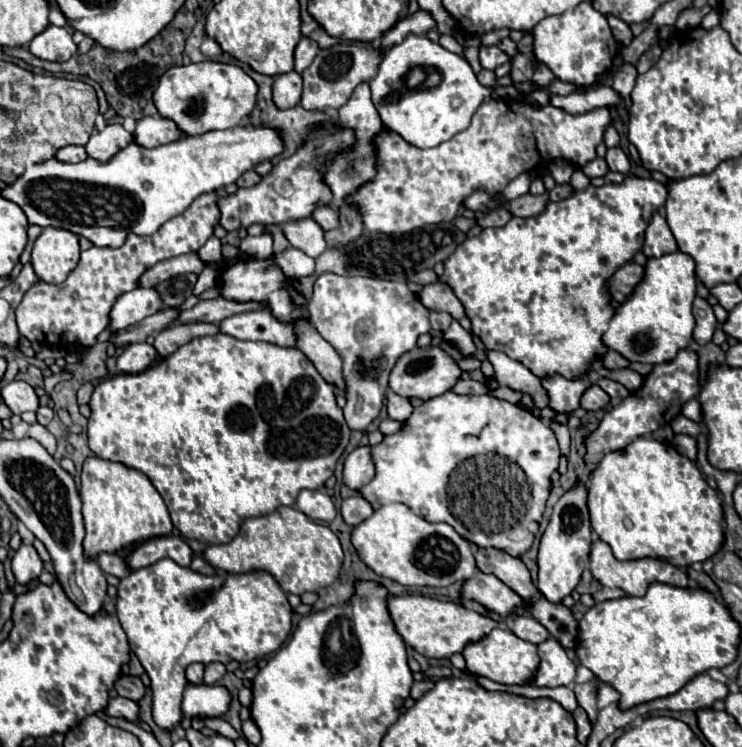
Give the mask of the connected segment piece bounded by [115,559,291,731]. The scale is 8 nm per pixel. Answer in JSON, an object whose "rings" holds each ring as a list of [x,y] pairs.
{"rings":[[[161,559],[149,567],[133,571],[129,577],[121,579],[117,587],[117,619],[127,635],[131,651],[137,655],[151,679],[153,693],[153,721],[165,729],[173,731],[181,721],[181,697],[187,685],[185,667],[199,661],[203,665],[219,661],[253,661],[277,651],[289,631],[291,631],[291,605],[277,585],[277,581],[265,571],[253,571],[243,575],[217,573],[213,577],[201,575],[189,567],[181,567],[171,559]]]}

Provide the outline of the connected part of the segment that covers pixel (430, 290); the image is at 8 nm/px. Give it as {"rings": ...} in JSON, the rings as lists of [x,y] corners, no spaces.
{"rings":[[[445,283],[425,285],[419,293],[419,301],[423,301],[429,311],[447,311],[453,319],[461,319],[465,315],[461,301]]]}

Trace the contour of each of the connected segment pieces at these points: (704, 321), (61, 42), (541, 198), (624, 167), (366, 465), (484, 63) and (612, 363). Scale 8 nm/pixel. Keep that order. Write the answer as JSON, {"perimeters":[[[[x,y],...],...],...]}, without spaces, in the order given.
{"perimeters":[[[[697,297],[693,301],[693,315],[695,315],[695,329],[693,329],[693,339],[699,345],[705,345],[711,341],[713,331],[717,327],[717,319],[713,315],[711,305],[707,303],[706,299]]],[[[49,25],[29,43],[29,51],[45,61],[67,61],[77,53],[77,45],[73,43],[71,33],[65,27]]],[[[527,193],[527,195],[521,195],[521,197],[513,199],[507,205],[507,209],[515,217],[535,217],[545,209],[545,205],[547,205],[547,193],[543,193],[543,195]]],[[[611,147],[611,149],[607,149],[605,161],[607,161],[607,165],[609,165],[611,171],[623,173],[623,175],[629,173],[629,159],[627,159],[627,155],[625,155],[619,147]]],[[[357,447],[353,453],[347,455],[345,467],[343,467],[343,483],[349,489],[361,489],[367,485],[375,475],[375,467],[371,461],[369,447]]],[[[481,47],[481,51],[479,51],[479,63],[483,69],[493,71],[495,67],[499,67],[507,61],[509,61],[509,57],[499,47]]],[[[613,349],[607,351],[607,355],[603,357],[603,365],[607,369],[623,369],[623,367],[629,367],[629,361],[625,357],[619,357],[619,353],[615,353]]]]}

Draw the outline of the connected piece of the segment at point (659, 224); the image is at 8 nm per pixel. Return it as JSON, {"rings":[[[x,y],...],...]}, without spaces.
{"rings":[[[661,213],[653,215],[651,225],[647,227],[645,245],[641,251],[647,259],[661,257],[663,253],[675,253],[677,251],[675,237],[673,237],[673,233],[671,233],[671,229],[669,229],[669,225]]]}

